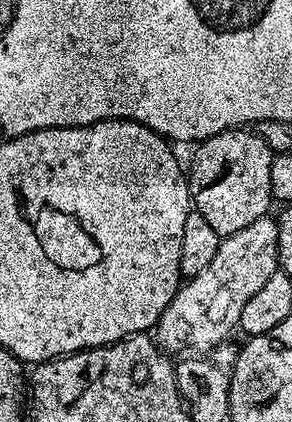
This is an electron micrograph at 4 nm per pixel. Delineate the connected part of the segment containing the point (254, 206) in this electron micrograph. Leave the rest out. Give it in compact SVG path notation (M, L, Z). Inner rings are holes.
M238 127L235 129L225 129L221 133L216 133L214 137L200 142L193 153L193 162L187 165L187 180L189 183L189 195L192 208L215 231L224 239L230 237L235 231L243 231L243 227L251 227L255 219L266 216L270 212L269 205L273 201L271 191L271 163L275 156L273 150L267 147L267 143L261 138L261 134L250 131L248 128Z

